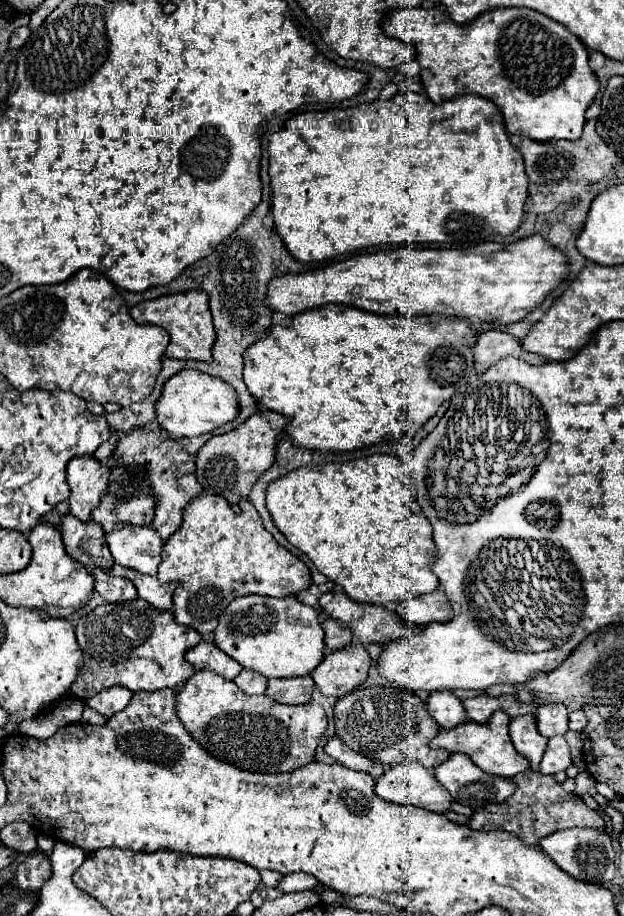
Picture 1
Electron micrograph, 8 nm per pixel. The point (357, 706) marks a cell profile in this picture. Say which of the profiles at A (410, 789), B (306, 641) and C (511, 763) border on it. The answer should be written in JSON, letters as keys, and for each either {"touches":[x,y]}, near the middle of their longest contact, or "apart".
{"A":{"touches":[409,760]},"B":"apart","C":{"touches":[437,748]}}

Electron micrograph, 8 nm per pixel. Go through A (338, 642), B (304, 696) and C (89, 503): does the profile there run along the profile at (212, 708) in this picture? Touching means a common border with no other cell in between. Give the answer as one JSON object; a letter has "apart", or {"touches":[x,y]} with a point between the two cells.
{"A":"apart","B":{"touches":[284,703]},"C":"apart"}

